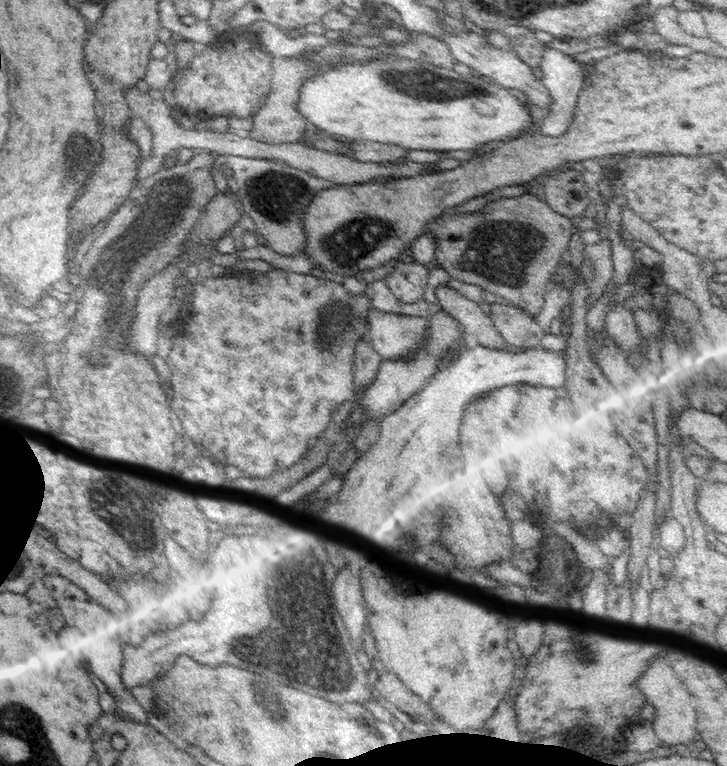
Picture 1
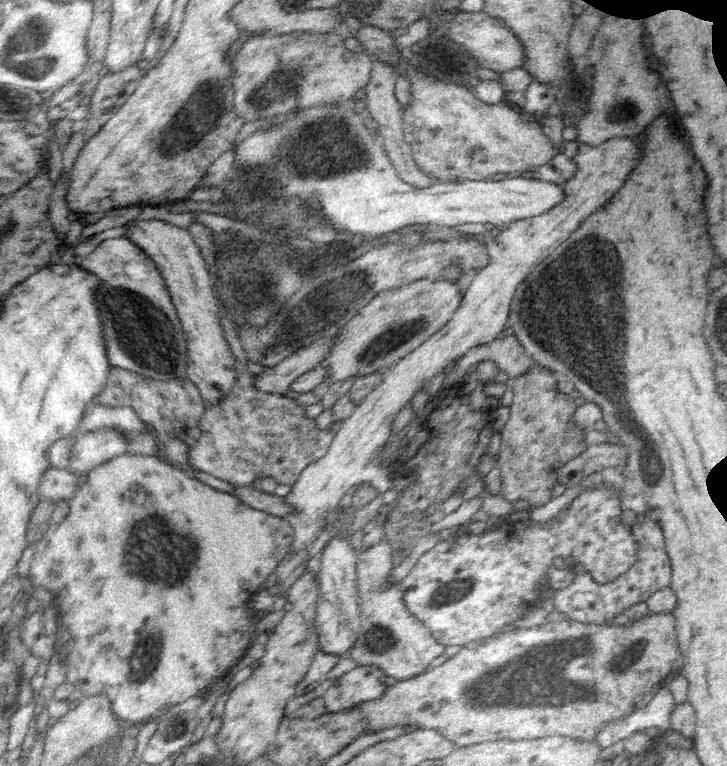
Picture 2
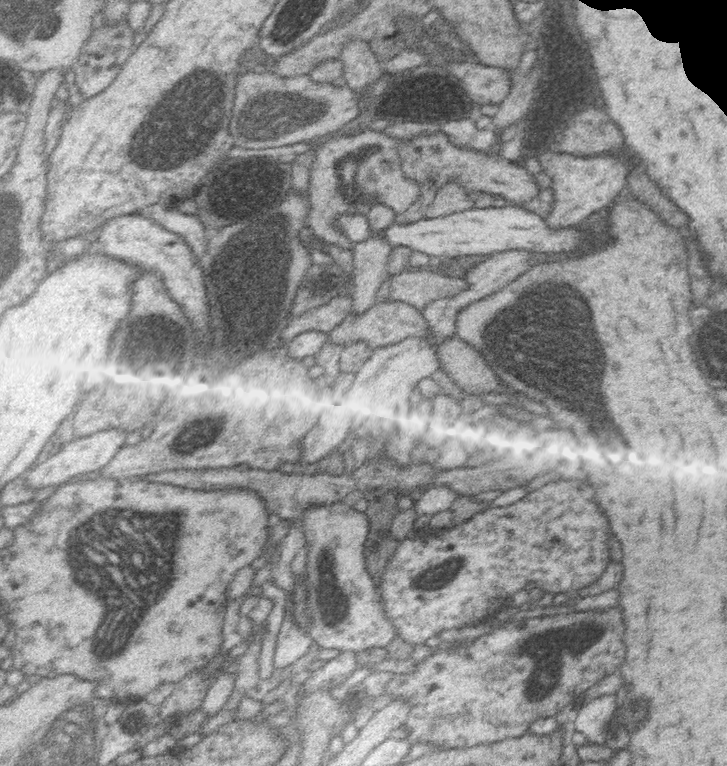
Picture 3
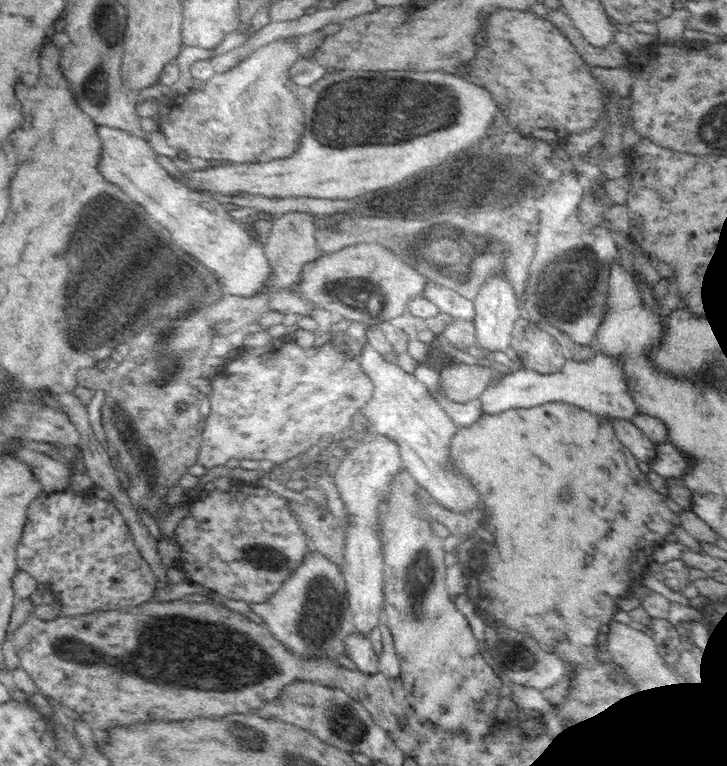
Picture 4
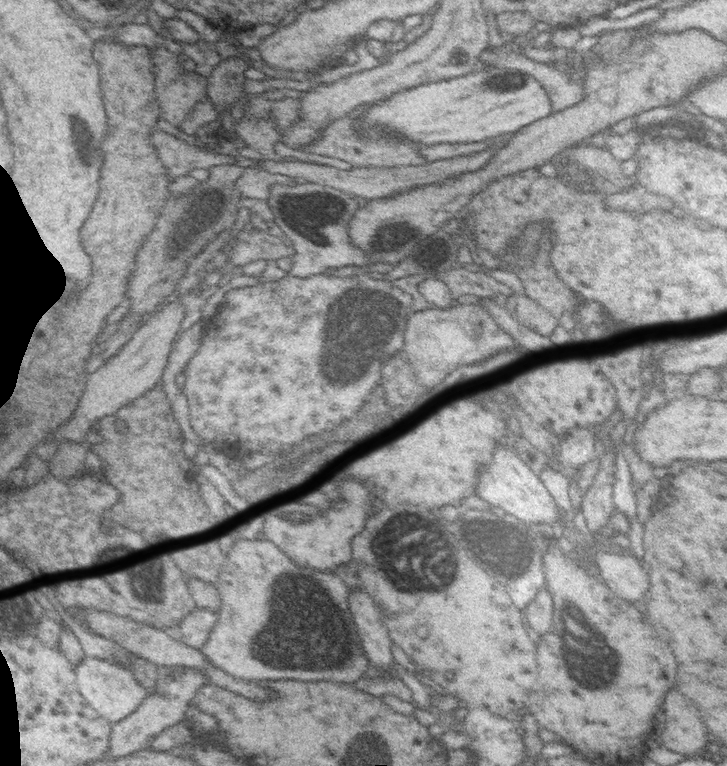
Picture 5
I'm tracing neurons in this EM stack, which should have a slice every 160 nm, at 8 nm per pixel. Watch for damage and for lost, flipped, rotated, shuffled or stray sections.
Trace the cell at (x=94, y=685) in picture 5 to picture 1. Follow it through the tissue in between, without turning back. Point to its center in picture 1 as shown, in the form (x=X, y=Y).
(x=103, y=650)

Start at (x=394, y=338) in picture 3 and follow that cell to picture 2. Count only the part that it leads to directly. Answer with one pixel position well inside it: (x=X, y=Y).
(x=386, y=330)

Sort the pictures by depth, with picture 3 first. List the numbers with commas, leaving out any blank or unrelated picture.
3, 2, 4, 1, 5

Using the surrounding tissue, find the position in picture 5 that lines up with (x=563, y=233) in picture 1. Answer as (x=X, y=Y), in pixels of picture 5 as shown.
(x=595, y=232)

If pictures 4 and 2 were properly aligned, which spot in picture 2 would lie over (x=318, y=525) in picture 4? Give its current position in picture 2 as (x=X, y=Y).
(x=403, y=573)

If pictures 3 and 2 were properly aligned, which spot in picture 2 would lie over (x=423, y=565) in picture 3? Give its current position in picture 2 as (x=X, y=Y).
(x=433, y=585)

